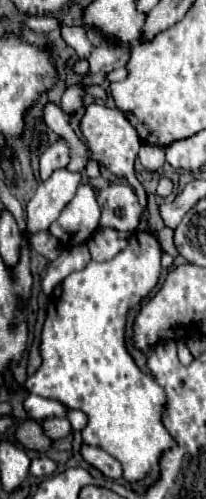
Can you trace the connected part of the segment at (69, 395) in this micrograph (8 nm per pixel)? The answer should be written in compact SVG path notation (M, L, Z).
M138 229L130 235L128 245L110 261L98 263L90 261L86 269L70 273L50 295L46 321L40 337L40 357L42 365L38 371L26 379L28 393L36 393L48 399L60 399L68 409L82 409L88 415L88 427L82 431L82 439L86 445L98 445L114 459L118 459L124 467L124 479L136 481L138 475L150 473L154 465L158 465L164 449L174 445L174 439L166 431L162 423L164 407L166 407L166 391L146 373L142 373L126 349L126 317L128 313L140 305L142 299L158 285L160 279L160 259L164 251L150 229Z

